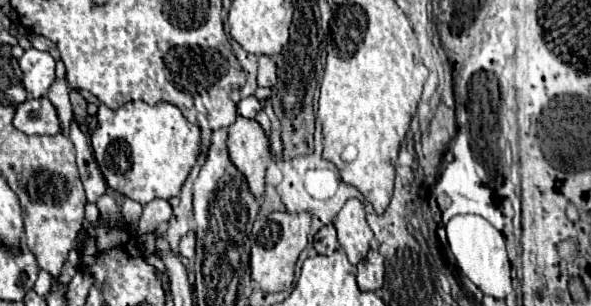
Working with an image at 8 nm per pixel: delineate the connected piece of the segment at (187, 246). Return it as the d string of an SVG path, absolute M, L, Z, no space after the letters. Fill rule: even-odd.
M189 231L185 237L181 237L179 241L179 255L183 257L195 257L195 233Z

